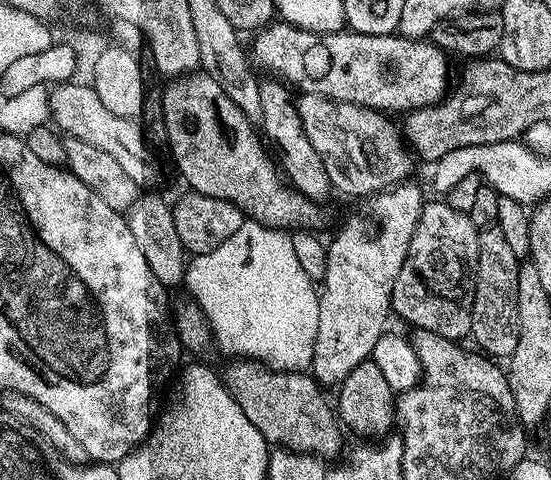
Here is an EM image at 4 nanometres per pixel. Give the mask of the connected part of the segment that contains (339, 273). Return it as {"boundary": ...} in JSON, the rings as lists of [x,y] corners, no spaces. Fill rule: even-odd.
{"boundary":[[[401,182],[365,198],[327,244],[310,368],[311,376],[323,387],[340,385],[349,372],[369,360],[376,341],[386,331],[384,325],[390,317],[392,289],[426,202],[421,189],[412,182]]]}

